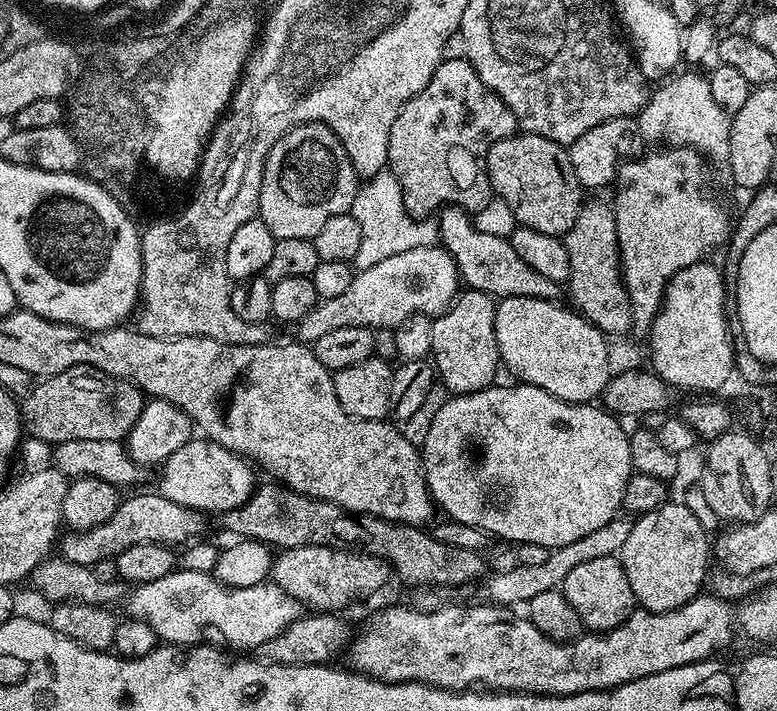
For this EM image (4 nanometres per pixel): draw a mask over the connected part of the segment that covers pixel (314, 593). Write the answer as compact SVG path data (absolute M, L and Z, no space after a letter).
M302 545L285 548L273 559L270 580L305 609L339 613L355 596L368 596L378 591L393 576L393 568L381 557L351 547Z

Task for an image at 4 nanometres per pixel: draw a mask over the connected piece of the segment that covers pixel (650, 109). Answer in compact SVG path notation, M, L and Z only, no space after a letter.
M688 72L686 74L679 73L678 75L675 75L674 77L671 77L670 79L667 79L664 83L661 83L657 88L659 88L657 91L656 89L649 95L649 100L647 102L647 106L643 108L643 110L640 112L640 115L637 116L637 128L640 131L641 137L645 140L660 140L656 142L661 142L667 145L670 145L671 147L684 147L684 148L692 148L696 150L699 154L702 156L709 158L711 160L720 160L720 162L727 161L728 154L729 154L729 142L730 142L730 126L732 125L731 121L731 113L728 113L718 104L715 102L714 98L711 97L711 91L709 82L707 80L707 77L705 75L698 75L694 74L692 72Z

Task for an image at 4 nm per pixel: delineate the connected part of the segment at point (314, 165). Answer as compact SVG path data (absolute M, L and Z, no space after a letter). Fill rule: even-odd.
M313 122L285 132L264 163L258 218L270 226L277 240L312 240L334 214L352 211L358 177L344 143L326 127Z

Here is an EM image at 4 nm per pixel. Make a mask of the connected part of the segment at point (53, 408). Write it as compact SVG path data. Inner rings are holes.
M83 364L33 383L20 404L20 415L23 431L28 436L53 446L74 438L123 441L134 422L138 422L145 403L145 393L132 381Z

